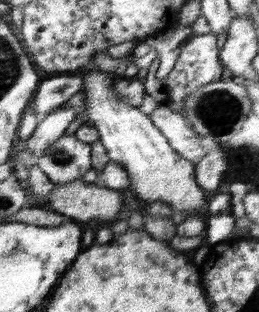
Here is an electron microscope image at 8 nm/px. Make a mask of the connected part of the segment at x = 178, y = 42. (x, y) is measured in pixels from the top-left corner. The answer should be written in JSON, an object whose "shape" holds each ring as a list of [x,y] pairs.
{"shape":[[[178,25],[177,31],[171,37],[163,38],[162,35],[149,37],[145,43],[156,49],[159,55],[159,68],[156,77],[159,82],[164,82],[176,63],[181,47],[191,38],[191,27]]]}

